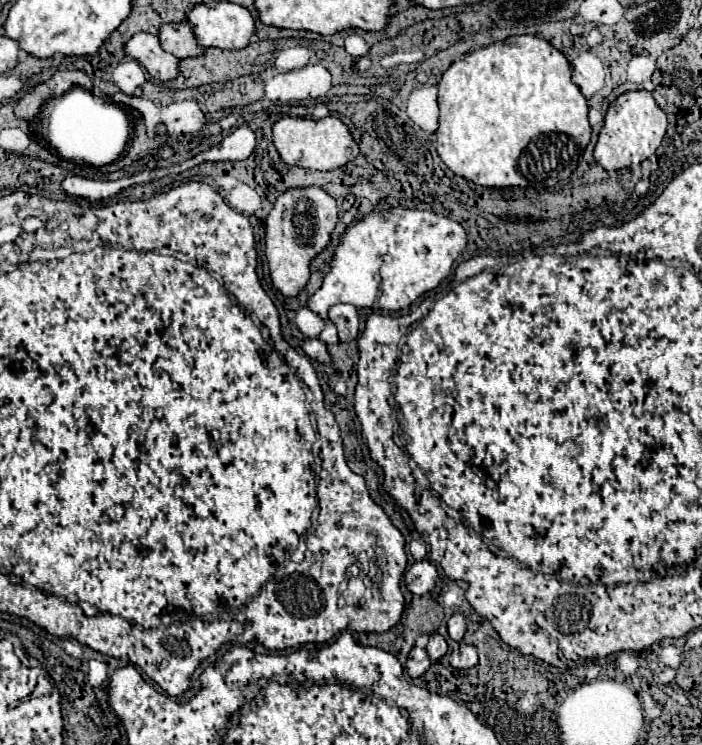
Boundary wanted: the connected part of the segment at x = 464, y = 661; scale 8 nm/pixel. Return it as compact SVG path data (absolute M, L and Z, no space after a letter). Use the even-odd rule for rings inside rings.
M452 643L450 645L450 665L456 669L470 669L478 665L478 653L474 645Z

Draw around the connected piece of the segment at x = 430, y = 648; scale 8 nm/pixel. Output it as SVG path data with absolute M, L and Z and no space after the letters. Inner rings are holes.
M434 633L434 635L430 635L430 641L428 641L428 645L426 645L426 651L428 651L430 659L436 661L436 659L440 659L442 655L446 655L448 643L446 643L446 639L444 639L440 633Z

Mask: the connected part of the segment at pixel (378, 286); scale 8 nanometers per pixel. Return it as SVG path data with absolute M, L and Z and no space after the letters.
M392 207L388 211L370 211L362 219L354 221L346 227L340 237L340 243L332 255L330 271L322 279L322 287L310 297L308 307L326 317L326 313L336 303L350 303L354 307L366 309L384 309L384 311L400 311L410 307L418 297L428 291L434 291L448 275L458 259L458 255L466 249L468 239L464 227L444 215L434 211L420 211L420 209L406 209L406 207Z

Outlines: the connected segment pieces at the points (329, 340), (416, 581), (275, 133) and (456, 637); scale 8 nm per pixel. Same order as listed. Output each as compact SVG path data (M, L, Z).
M326 320L326 327L320 333L320 340L327 345L339 342L336 326L331 321Z
M422 559L422 561L416 561L408 567L408 571L404 573L404 583L410 593L424 595L434 587L436 577L438 577L436 565L428 559Z
M284 117L272 127L272 141L276 145L276 151L280 153L280 159L292 167L298 165L306 169L330 171L346 165L358 155L358 145L350 137L348 127L336 117L324 117L318 121Z
M454 613L450 619L448 619L448 635L452 641L462 641L466 633L466 621L460 613Z

